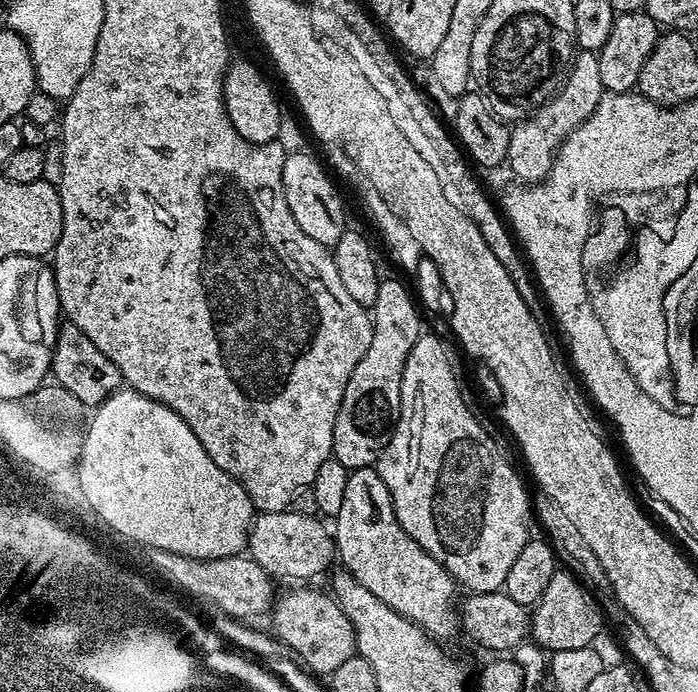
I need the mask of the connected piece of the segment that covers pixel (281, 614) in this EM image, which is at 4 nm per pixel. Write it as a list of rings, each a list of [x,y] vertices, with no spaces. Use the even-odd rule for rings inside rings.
[[[296,586],[293,592],[277,599],[270,619],[276,623],[274,636],[285,649],[295,654],[313,673],[331,674],[356,652],[356,631],[343,610],[327,591],[315,592],[312,586]]]

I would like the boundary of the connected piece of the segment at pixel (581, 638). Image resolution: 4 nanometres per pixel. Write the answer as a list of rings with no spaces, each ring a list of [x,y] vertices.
[[[558,570],[553,578],[550,578],[549,585],[533,607],[530,617],[531,641],[549,653],[591,647],[602,630],[602,624],[606,622],[603,609],[592,592],[585,589],[584,585],[567,570]]]

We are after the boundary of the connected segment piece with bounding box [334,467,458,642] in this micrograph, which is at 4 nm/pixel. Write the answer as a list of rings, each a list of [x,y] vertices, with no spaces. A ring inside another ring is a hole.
[[[375,467],[371,468],[354,468],[351,469],[346,478],[346,495],[342,501],[342,506],[338,510],[338,514],[334,517],[334,524],[336,524],[336,532],[334,528],[334,552],[342,563],[343,571],[346,571],[353,576],[359,584],[366,586],[366,590],[370,590],[370,594],[374,594],[374,598],[378,598],[386,606],[390,606],[398,614],[402,614],[408,620],[413,620],[419,628],[424,629],[429,636],[435,638],[437,641],[444,642],[447,636],[452,636],[458,632],[458,612],[454,605],[457,603],[458,585],[453,580],[452,575],[442,567],[430,554],[426,554],[426,550],[422,550],[422,546],[418,546],[418,542],[414,542],[414,538],[410,538],[410,534],[406,534],[406,530],[402,530],[402,526],[398,522],[398,518],[394,514],[394,506],[390,498],[390,490],[386,490],[386,482],[382,482],[379,471]]]

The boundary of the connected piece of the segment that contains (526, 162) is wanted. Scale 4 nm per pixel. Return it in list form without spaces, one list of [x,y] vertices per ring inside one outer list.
[[[577,51],[560,91],[552,99],[540,105],[527,120],[521,120],[510,131],[510,146],[506,168],[517,176],[524,186],[539,184],[548,176],[552,161],[560,150],[565,138],[594,114],[598,102],[605,96],[602,73],[598,71],[599,55],[595,52]]]

